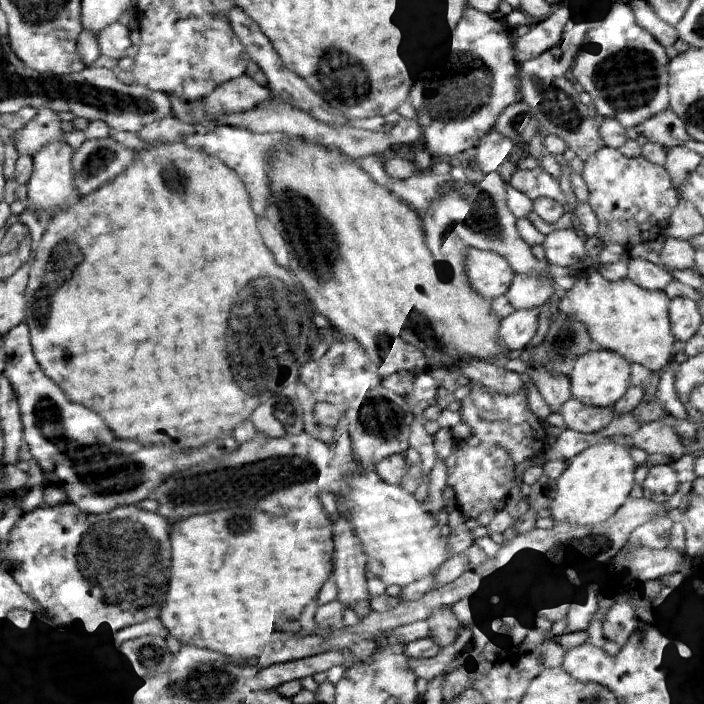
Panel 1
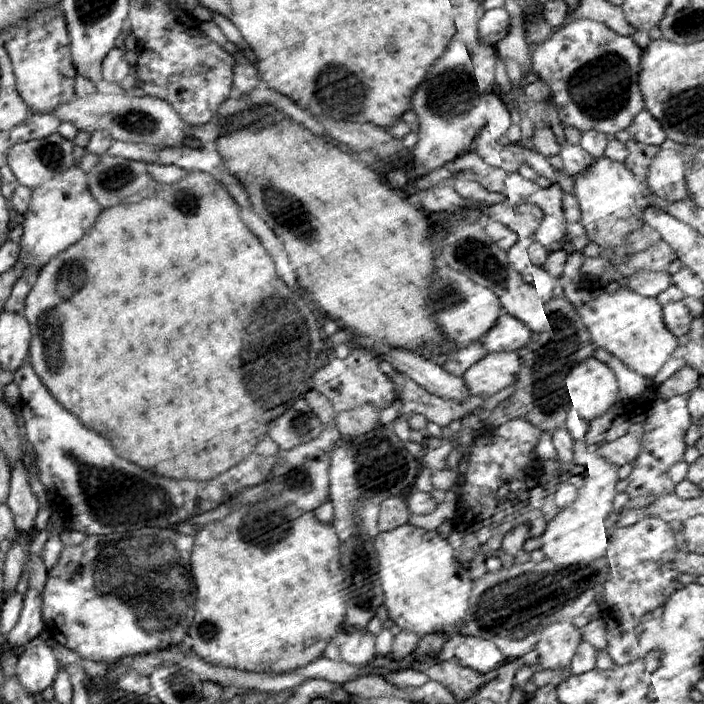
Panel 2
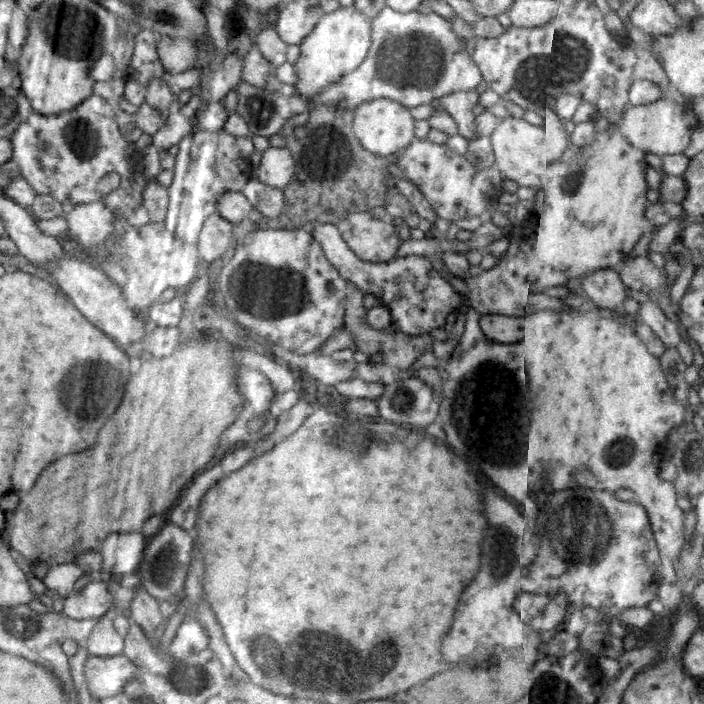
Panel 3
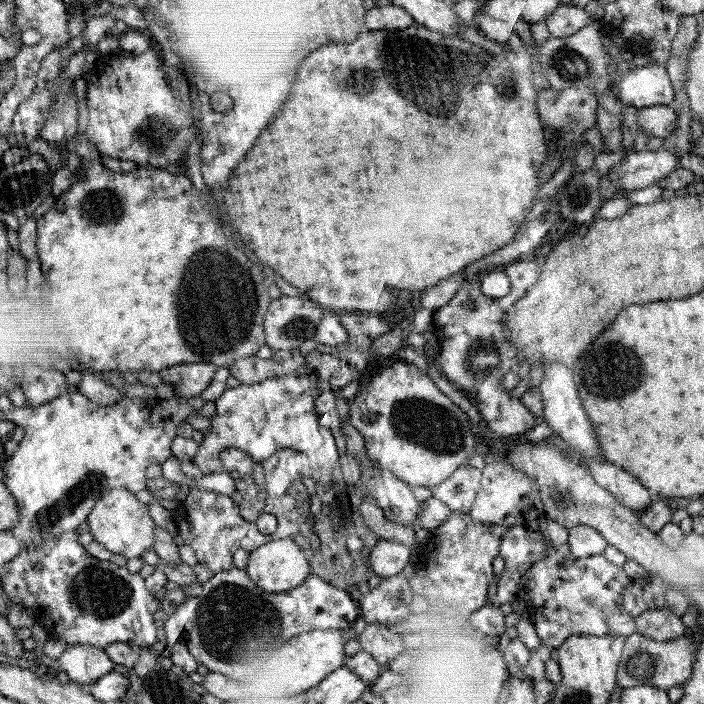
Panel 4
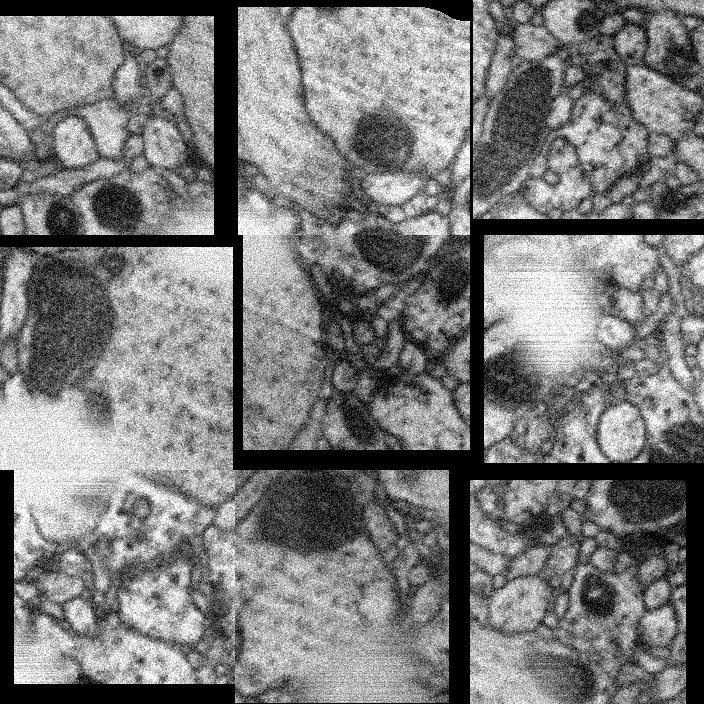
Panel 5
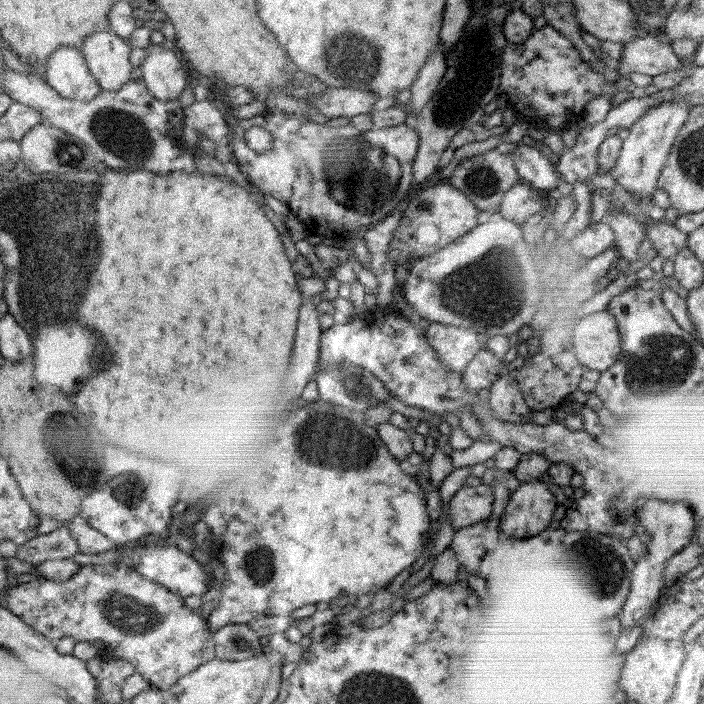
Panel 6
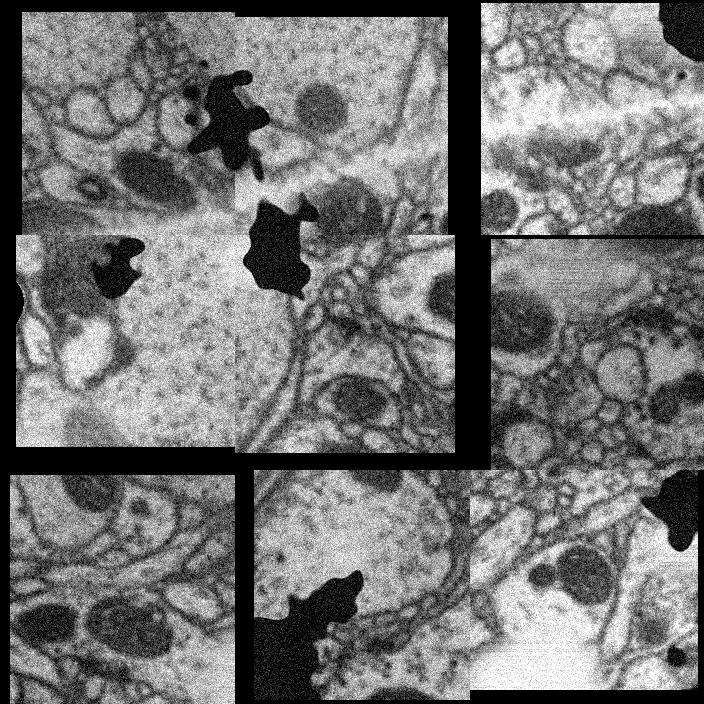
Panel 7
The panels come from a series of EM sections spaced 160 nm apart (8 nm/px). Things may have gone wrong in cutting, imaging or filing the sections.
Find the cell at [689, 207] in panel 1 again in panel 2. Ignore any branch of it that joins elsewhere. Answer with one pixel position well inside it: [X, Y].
[667, 178]

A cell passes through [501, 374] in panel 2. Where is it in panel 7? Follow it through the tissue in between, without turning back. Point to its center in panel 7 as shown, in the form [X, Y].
[441, 364]

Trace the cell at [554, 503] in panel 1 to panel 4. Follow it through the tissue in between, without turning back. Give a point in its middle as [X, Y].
[120, 524]

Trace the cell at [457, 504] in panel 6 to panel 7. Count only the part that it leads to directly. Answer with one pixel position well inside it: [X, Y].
[473, 510]

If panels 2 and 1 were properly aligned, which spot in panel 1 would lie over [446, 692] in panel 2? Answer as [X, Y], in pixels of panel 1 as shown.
[437, 656]

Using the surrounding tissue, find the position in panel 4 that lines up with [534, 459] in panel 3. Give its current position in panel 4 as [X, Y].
[192, 210]

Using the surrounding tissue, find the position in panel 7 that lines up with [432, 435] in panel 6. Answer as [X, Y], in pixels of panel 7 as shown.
[414, 441]

